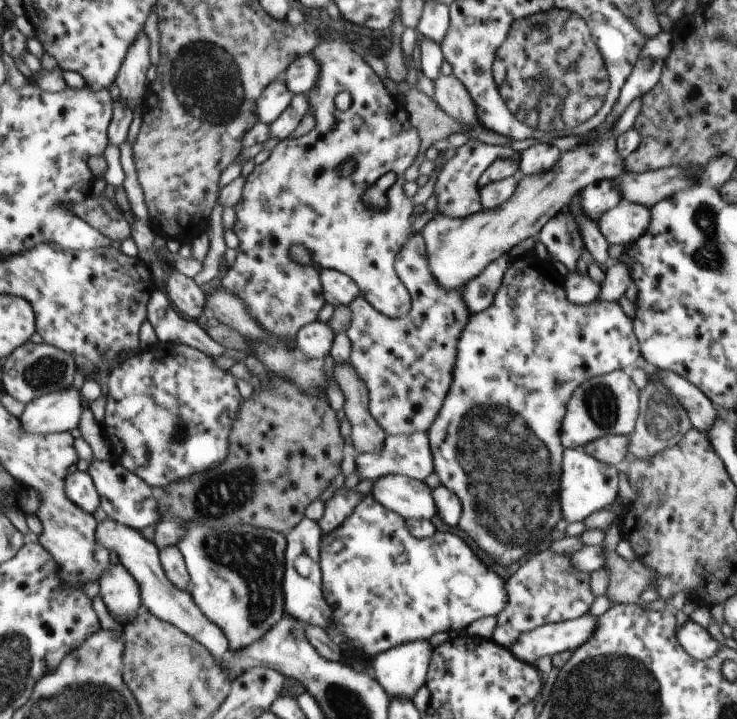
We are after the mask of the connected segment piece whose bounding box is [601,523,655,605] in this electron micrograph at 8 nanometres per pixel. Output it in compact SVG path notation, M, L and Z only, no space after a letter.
M615 523L609 524L601 545L604 556L601 569L608 576L605 595L614 605L638 604L641 592L649 589L649 586L653 584L655 572L635 559L623 560L621 556L618 556L615 548L617 542L622 539L619 527Z

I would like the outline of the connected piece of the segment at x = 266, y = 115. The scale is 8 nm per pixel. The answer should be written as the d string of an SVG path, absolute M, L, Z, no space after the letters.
M281 79L273 81L256 102L257 122L269 125L276 121L288 109L290 101L292 101L292 95L289 94Z

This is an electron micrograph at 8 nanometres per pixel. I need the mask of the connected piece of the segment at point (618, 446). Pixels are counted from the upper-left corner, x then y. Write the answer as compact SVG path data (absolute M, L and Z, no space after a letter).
M611 434L588 442L587 445L582 446L582 449L593 458L619 468L627 458L628 443L628 436Z

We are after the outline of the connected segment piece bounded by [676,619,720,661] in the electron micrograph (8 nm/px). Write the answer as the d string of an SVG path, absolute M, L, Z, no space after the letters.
M690 619L683 626L676 628L676 639L684 651L697 661L713 656L720 648L699 624L695 624Z

